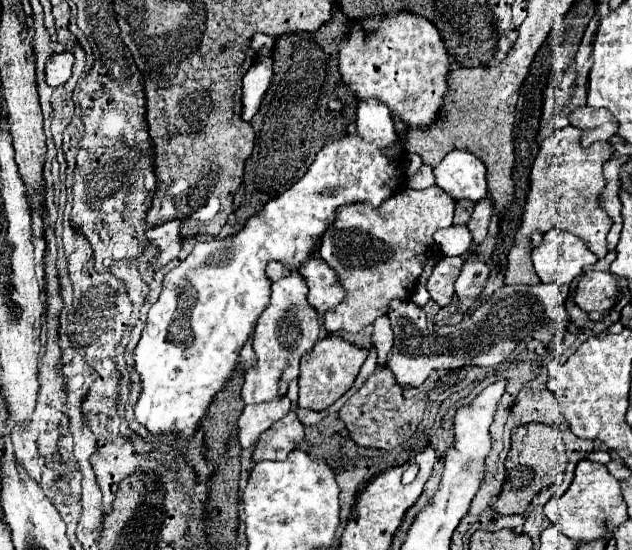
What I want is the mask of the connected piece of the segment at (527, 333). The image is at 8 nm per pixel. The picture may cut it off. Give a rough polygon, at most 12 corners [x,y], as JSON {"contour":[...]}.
{"contour":[[504,284],[460,324],[426,330],[392,302],[388,366],[402,386],[434,370],[496,366],[520,340],[566,330],[568,286]]}

